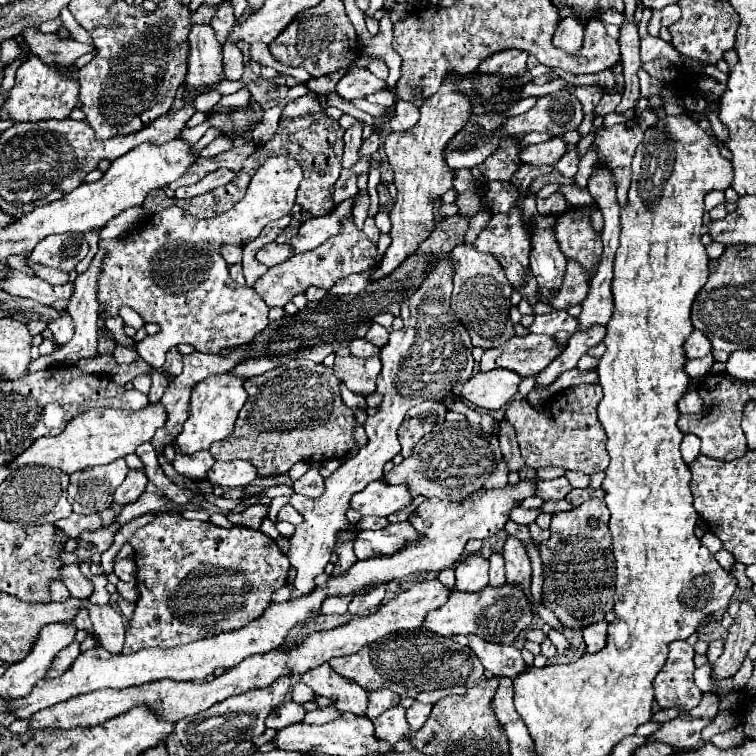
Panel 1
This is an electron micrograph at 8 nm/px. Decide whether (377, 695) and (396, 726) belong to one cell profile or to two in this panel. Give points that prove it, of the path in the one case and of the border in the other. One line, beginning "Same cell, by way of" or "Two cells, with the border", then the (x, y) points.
Two cells, with the border (372, 721), (375, 720), (378, 716), (380, 716), (380, 714), (383, 714), (386, 710), (388, 710), (388, 708), (392, 708), (392, 706), (399, 705)

